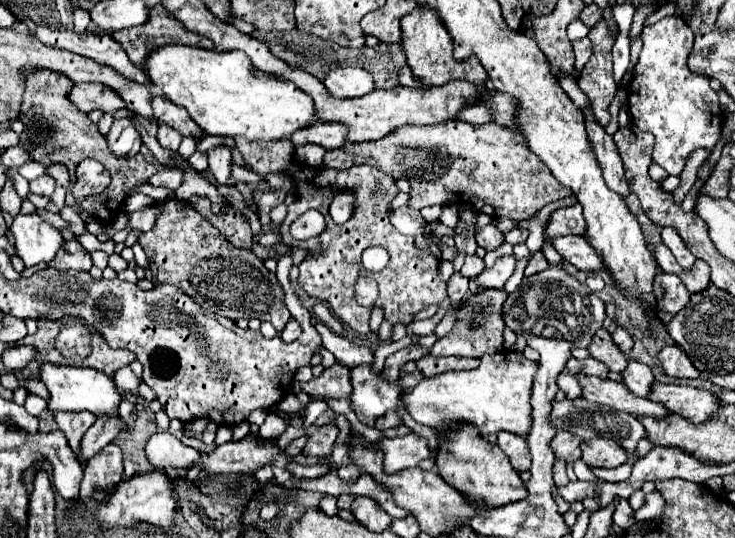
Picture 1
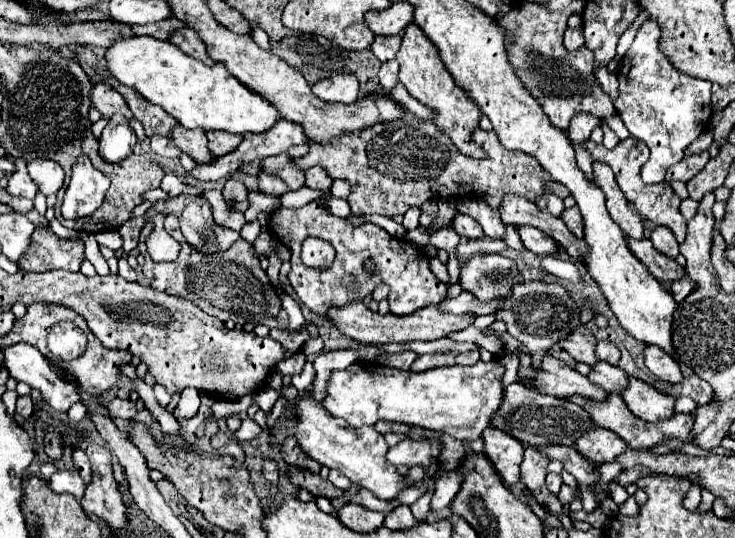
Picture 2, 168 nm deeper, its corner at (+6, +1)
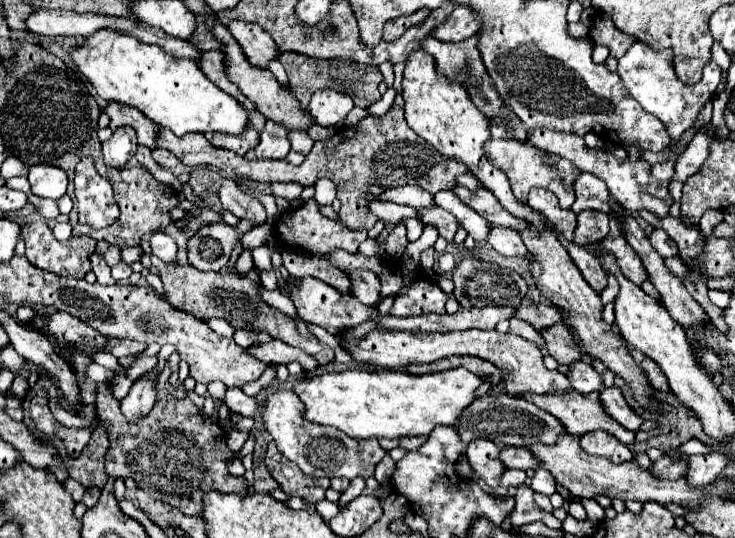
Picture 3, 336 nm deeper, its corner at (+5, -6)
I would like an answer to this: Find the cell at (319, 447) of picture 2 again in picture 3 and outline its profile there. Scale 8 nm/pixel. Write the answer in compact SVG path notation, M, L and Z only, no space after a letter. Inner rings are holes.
M275 391L267 395L263 409L265 429L273 435L273 441L285 459L293 461L303 473L313 477L347 477L349 481L359 475L363 479L373 477L377 463L385 457L377 439L351 439L343 431L307 421L303 415L305 405L293 391Z

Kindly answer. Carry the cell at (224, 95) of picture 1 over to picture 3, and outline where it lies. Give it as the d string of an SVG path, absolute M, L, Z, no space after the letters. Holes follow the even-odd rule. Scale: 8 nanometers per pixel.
M97 31L71 57L103 99L137 107L155 125L169 127L175 135L207 131L241 135L249 125L249 111L235 97L213 85L195 61L173 59L159 47L141 43L129 35Z

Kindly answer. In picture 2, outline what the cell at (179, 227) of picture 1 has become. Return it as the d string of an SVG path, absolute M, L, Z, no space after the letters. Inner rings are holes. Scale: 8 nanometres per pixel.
M150 222L144 226L140 234L138 250L146 260L144 276L150 280L150 286L154 290L186 298L194 302L200 310L204 310L210 316L216 316L222 322L232 320L242 326L264 324L268 328L278 328L276 318L280 312L280 300L266 272L260 268L260 260L252 244L248 244L246 240L238 240L230 250L222 254L200 254L194 248L190 248L180 234L178 242L182 250L180 250L178 260L176 262L154 262L146 252L146 238L150 236L152 228L154 224Z

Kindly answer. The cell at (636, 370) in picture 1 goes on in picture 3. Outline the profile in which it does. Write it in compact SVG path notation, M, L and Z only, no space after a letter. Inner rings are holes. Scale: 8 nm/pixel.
M587 361L573 363L567 377L569 377L573 389L579 393L591 393L591 391L603 391L605 389L601 375Z

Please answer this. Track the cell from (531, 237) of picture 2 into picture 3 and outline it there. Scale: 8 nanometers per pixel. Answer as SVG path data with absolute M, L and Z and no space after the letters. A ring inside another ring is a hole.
M491 227L489 233L489 245L499 251L501 255L513 255L513 257L529 257L529 249L525 247L519 231L507 229L507 227Z

